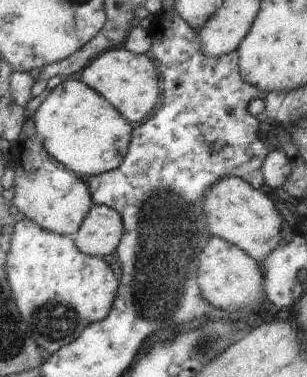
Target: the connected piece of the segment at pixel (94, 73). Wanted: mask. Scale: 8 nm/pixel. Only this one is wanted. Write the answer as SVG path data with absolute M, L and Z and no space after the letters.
M111 48L95 58L78 76L79 80L89 87L95 88L112 104L130 123L141 123L159 103L161 89L155 65L147 59L147 54L137 55L127 48Z

